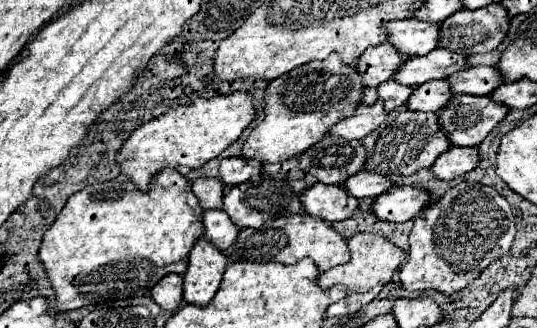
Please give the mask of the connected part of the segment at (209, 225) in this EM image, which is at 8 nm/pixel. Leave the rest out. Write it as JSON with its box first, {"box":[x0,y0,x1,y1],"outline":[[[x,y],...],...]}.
{"box":[204,209,238,249],"outline":[[[220,209],[204,211],[204,239],[214,243],[218,249],[228,249],[238,235],[238,227],[230,221],[230,217]]]}

